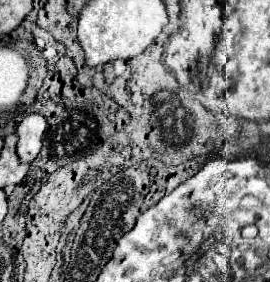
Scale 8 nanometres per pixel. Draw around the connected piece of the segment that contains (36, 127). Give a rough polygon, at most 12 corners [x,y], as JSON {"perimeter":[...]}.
{"perimeter":[[30,113],[16,127],[16,153],[32,163],[42,147],[46,119]]}

